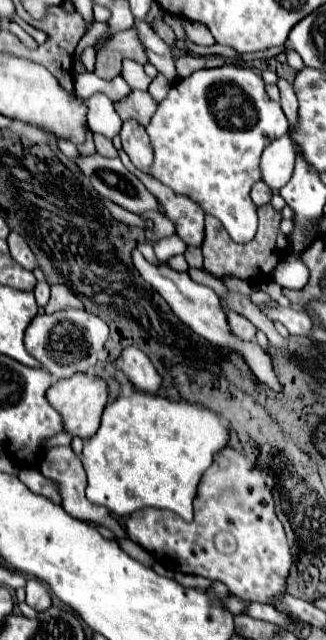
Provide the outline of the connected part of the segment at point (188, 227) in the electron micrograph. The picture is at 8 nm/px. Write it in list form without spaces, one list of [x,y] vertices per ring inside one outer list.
[[[123,149],[118,150],[118,156],[131,173],[138,177],[152,193],[156,193],[156,197],[160,199],[160,203],[166,209],[168,219],[176,225],[176,235],[186,245],[200,247],[204,241],[204,211],[202,211],[202,207],[196,201],[190,201],[188,197],[174,193],[170,187],[162,185],[160,181],[150,179],[148,175],[140,173],[140,170],[132,165]]]

